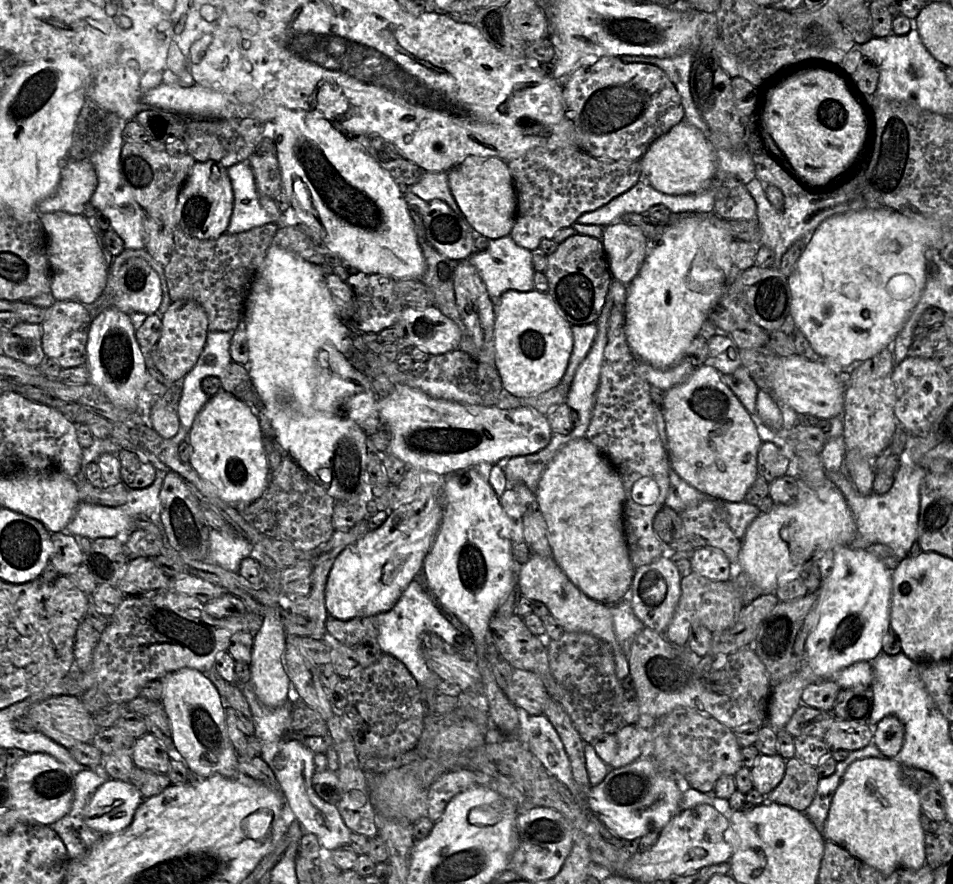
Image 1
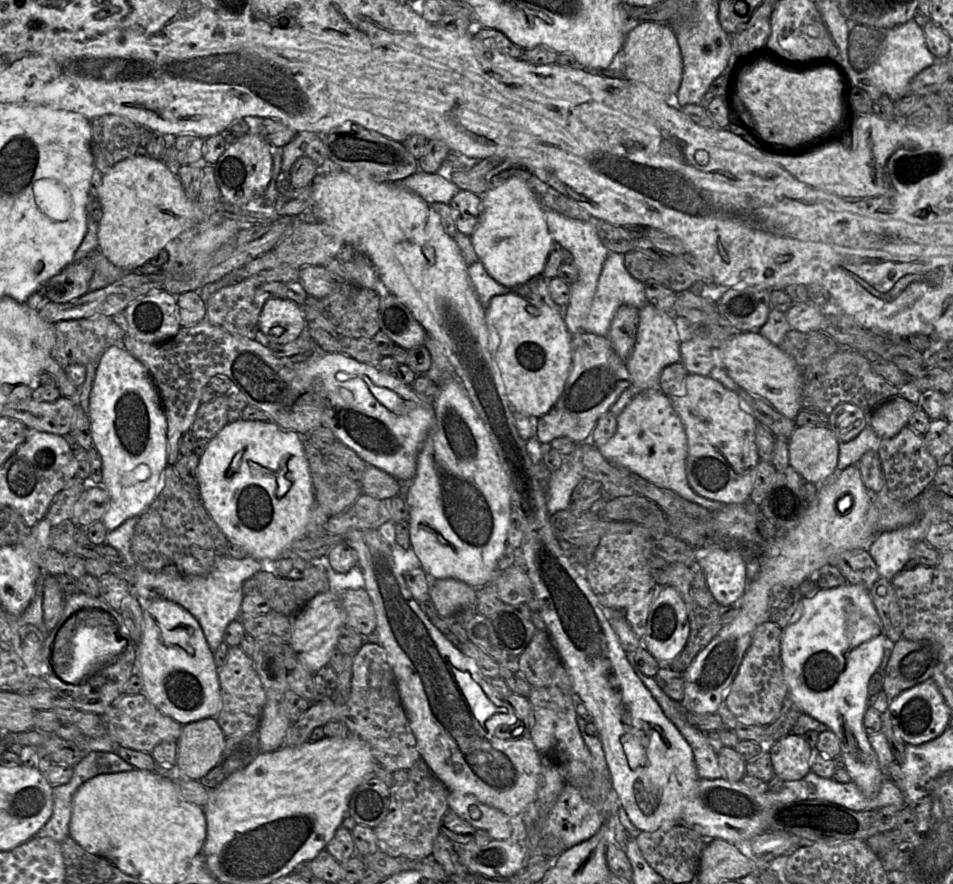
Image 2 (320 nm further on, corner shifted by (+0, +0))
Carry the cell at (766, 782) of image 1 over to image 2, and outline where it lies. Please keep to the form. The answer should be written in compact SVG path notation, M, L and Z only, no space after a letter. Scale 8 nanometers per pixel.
M788 734L767 748L775 775L784 781L800 780L811 771L815 749L804 736Z

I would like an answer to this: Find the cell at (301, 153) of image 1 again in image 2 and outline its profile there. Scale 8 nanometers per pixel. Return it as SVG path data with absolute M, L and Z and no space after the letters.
M338 171L319 173L312 182L312 189L311 213L315 221L331 228L345 245L353 246L368 257L384 290L394 294L411 310L429 336L426 347L431 355L431 366L427 376L439 387L448 381L460 382L482 420L494 449L499 453L498 458L510 480L511 509L518 513L522 524L524 537L520 548L525 559L525 570L532 582L532 590L539 602L540 614L571 679L574 692L593 717L612 785L627 817L641 832L654 832L663 826L681 824L684 799L696 788L700 779L693 751L634 673L627 659L627 652L622 648L617 634L591 590L585 577L585 567L576 564L565 554L553 531L545 486L537 478L535 464L526 450L526 441L520 437L515 427L514 410L490 352L485 322L486 310L478 301L468 275L468 265L458 244L445 232L430 204L398 183L375 182Z

